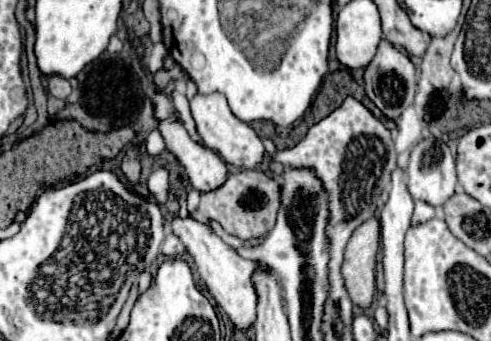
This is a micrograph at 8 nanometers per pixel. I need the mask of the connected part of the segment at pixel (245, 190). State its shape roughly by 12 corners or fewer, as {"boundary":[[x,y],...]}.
{"boundary":[[261,170],[229,172],[189,216],[241,240],[275,226],[281,184]]}

